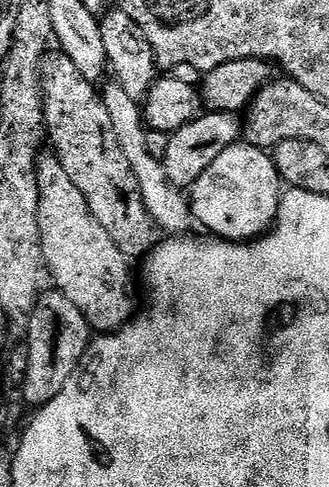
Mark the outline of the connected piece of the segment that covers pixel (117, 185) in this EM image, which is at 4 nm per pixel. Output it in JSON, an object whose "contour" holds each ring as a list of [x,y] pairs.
{"contour":[[[62,53],[44,56],[40,67],[40,84],[44,98],[44,126],[51,150],[62,161],[62,169],[78,185],[90,205],[90,213],[110,233],[114,245],[122,249],[129,261],[140,261],[158,242],[154,224],[143,204],[142,190],[129,161],[118,145],[113,122],[106,111],[97,84],[78,73],[78,65]]]}

